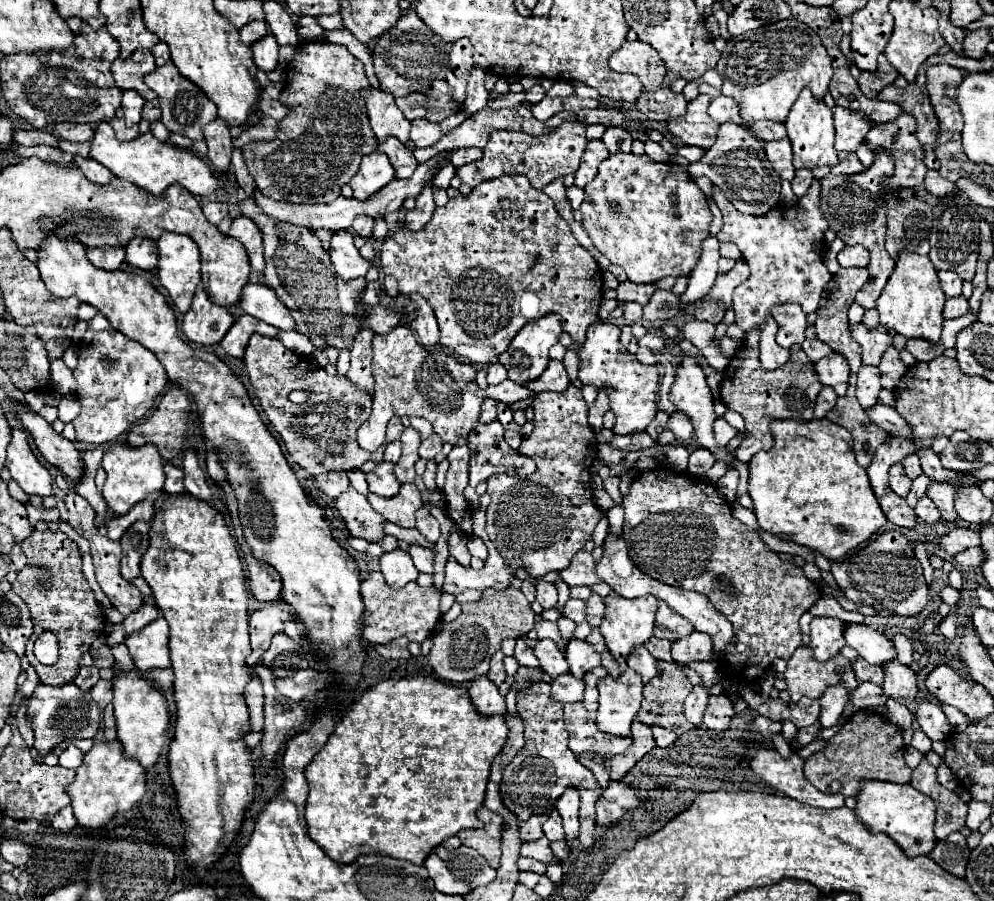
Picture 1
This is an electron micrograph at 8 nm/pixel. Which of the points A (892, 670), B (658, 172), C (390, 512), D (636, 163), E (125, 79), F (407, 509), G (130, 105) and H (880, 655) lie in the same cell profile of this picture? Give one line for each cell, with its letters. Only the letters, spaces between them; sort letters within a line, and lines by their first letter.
A
B D
C F
E
G
H

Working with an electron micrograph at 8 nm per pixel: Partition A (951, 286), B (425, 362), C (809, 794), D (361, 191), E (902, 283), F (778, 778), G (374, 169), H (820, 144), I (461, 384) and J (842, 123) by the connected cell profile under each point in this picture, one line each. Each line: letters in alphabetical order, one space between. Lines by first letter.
A
B I
C F
D G
E
H
J

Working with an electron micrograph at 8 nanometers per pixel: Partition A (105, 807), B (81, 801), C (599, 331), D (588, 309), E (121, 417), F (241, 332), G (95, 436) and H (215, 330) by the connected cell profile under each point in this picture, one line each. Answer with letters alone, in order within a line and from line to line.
A B
C
D
E G
F
H

